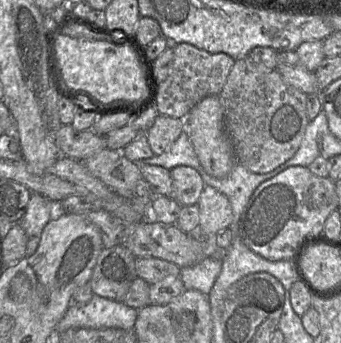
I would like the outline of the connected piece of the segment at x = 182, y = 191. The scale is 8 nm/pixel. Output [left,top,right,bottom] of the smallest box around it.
[170,166,205,206]

